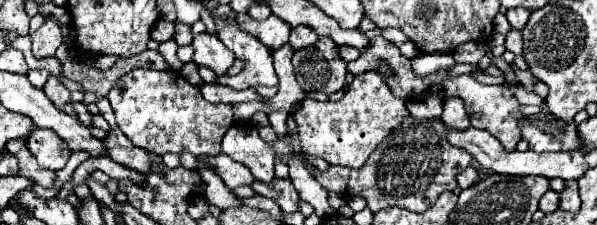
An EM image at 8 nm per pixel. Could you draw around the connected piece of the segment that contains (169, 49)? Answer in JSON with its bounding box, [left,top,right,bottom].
[159,39,183,71]

